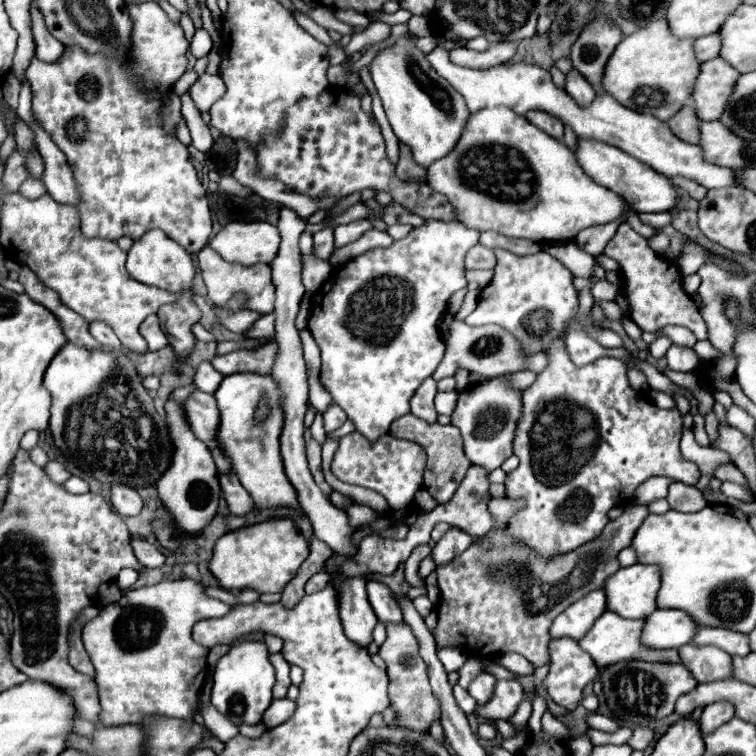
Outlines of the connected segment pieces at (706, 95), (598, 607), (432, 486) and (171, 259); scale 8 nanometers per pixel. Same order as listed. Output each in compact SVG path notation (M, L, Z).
M712 58L702 64L692 94L700 120L718 120L722 116L738 76L740 72L722 58Z
M604 590L590 592L588 596L574 602L570 608L566 608L552 624L550 634L552 638L568 636L574 640L580 640L586 636L586 632L592 628L592 624L604 614L606 610L606 596Z
M408 413L396 419L390 426L389 433L399 439L413 441L420 446L426 448L428 454L428 464L426 464L426 472L424 472L424 488L440 502L448 502L452 498L452 494L456 492L456 488L460 486L466 470L470 468L470 460L464 456L464 448L462 448L462 436L460 430L456 430L452 424L448 426L440 426L438 422L428 424L422 422L412 413Z
M160 230L146 232L140 240L134 240L132 248L128 250L126 270L134 280L148 284L148 286L168 290L172 294L178 294L182 290L190 290L192 278L196 272L192 256L188 252L184 252L184 248L180 248L180 244L172 244L172 240L168 240L168 236L164 236L164 232L160 232Z

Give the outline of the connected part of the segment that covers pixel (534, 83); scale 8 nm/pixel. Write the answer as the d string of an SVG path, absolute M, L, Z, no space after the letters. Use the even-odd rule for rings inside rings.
M440 46L428 54L428 60L432 68L466 98L470 112L478 112L482 108L492 108L492 106L506 106L514 110L516 114L526 114L528 110L544 110L558 116L566 126L572 126L578 138L594 138L594 140L612 144L624 150L626 154L632 154L640 162L646 162L662 176L668 176L668 178L682 176L702 184L704 188L726 188L726 186L738 184L738 176L732 168L722 168L718 164L704 160L702 148L678 140L666 122L656 120L656 116L632 112L630 108L624 108L610 94L596 96L596 100L590 106L580 108L570 98L570 94L554 86L548 70L542 70L532 64L520 62L520 64L500 64L486 70L472 70L472 68L452 64L448 60L448 50Z

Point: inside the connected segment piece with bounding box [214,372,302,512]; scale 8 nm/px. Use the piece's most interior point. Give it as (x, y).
(253, 445)

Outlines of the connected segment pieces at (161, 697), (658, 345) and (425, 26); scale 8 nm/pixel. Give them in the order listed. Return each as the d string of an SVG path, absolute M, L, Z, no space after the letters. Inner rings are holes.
M164 580L154 586L130 590L118 602L104 606L100 614L82 628L84 648L90 654L90 660L96 668L96 684L102 706L100 724L102 726L140 724L144 716L154 714L166 718L192 720L198 706L198 694L204 686L206 656L208 656L208 648L202 648L198 642L192 640L192 626L204 618L226 616L230 610L232 606L208 598L204 594L204 586L194 580L174 580L174 582Z
M660 336L660 338L656 338L650 346L648 346L648 352L650 352L650 356L652 358L662 358L666 352L668 352L668 348L672 346L672 342L666 338L666 336Z
M413 15L407 25L409 32L415 37L425 37L431 34L429 20L425 16Z

